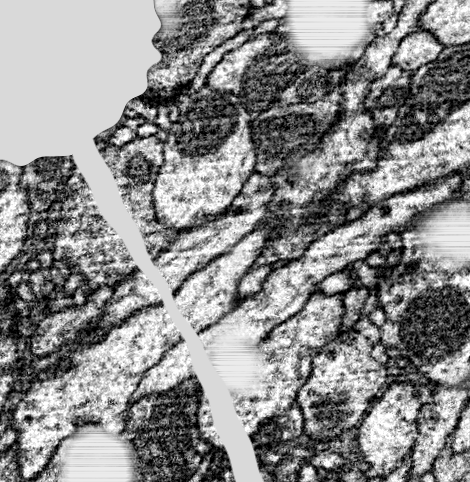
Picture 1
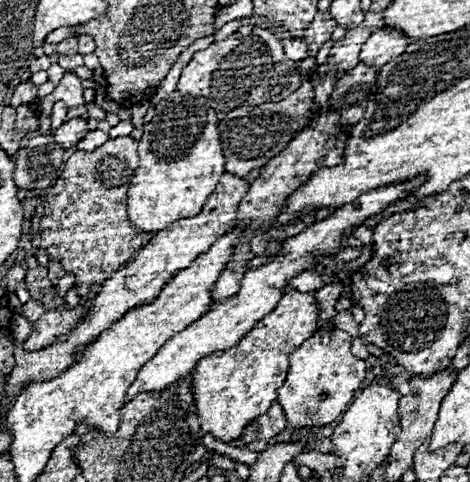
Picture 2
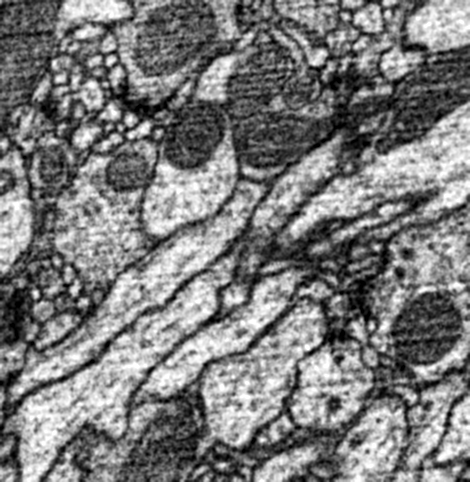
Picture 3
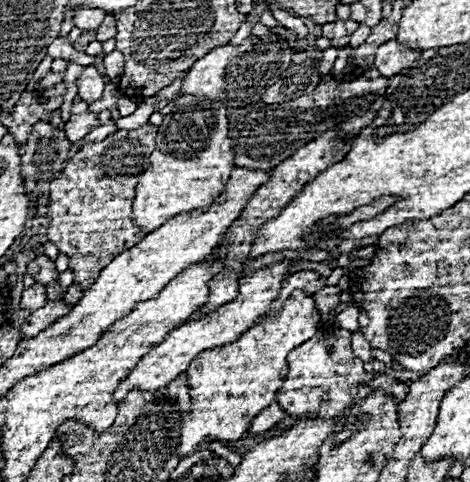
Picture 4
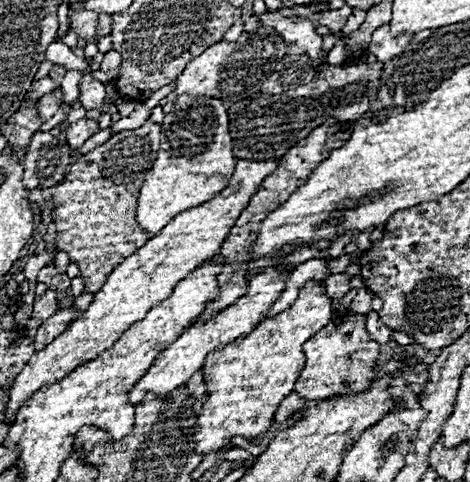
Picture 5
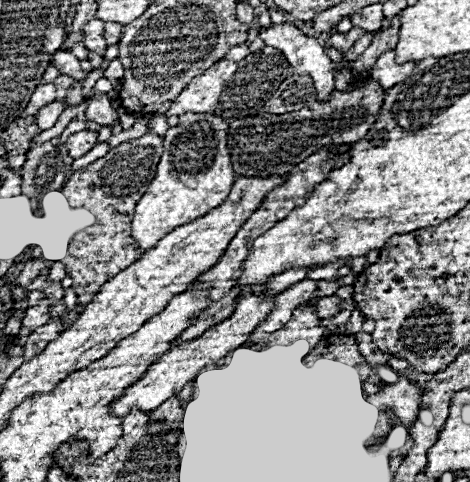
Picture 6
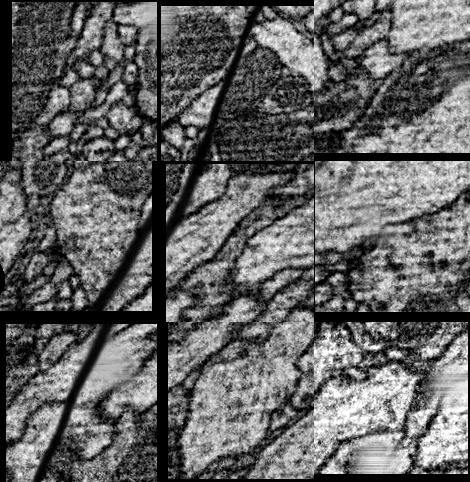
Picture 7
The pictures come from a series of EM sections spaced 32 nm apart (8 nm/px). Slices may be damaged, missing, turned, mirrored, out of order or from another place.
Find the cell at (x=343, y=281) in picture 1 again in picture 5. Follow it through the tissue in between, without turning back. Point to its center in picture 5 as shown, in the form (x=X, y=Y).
(x=317, y=268)

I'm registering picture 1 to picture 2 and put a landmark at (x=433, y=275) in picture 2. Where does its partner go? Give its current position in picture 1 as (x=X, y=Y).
(x=457, y=282)

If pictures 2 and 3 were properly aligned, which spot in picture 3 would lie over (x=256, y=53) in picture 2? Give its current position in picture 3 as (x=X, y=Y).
(x=277, y=59)

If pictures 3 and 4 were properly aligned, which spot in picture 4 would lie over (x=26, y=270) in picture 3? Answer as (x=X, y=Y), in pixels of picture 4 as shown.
(x=20, y=256)

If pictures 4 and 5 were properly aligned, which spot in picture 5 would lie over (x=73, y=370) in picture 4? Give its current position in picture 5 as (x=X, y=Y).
(x=92, y=373)

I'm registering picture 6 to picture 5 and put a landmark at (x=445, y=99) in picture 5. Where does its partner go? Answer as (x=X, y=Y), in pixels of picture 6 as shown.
(x=448, y=126)

